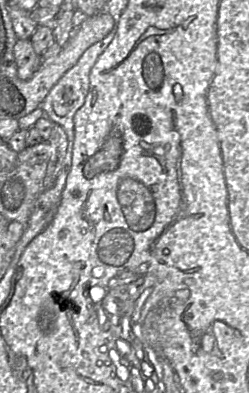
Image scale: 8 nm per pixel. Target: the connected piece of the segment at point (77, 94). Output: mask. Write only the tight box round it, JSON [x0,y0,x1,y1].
[40,31,115,145]

